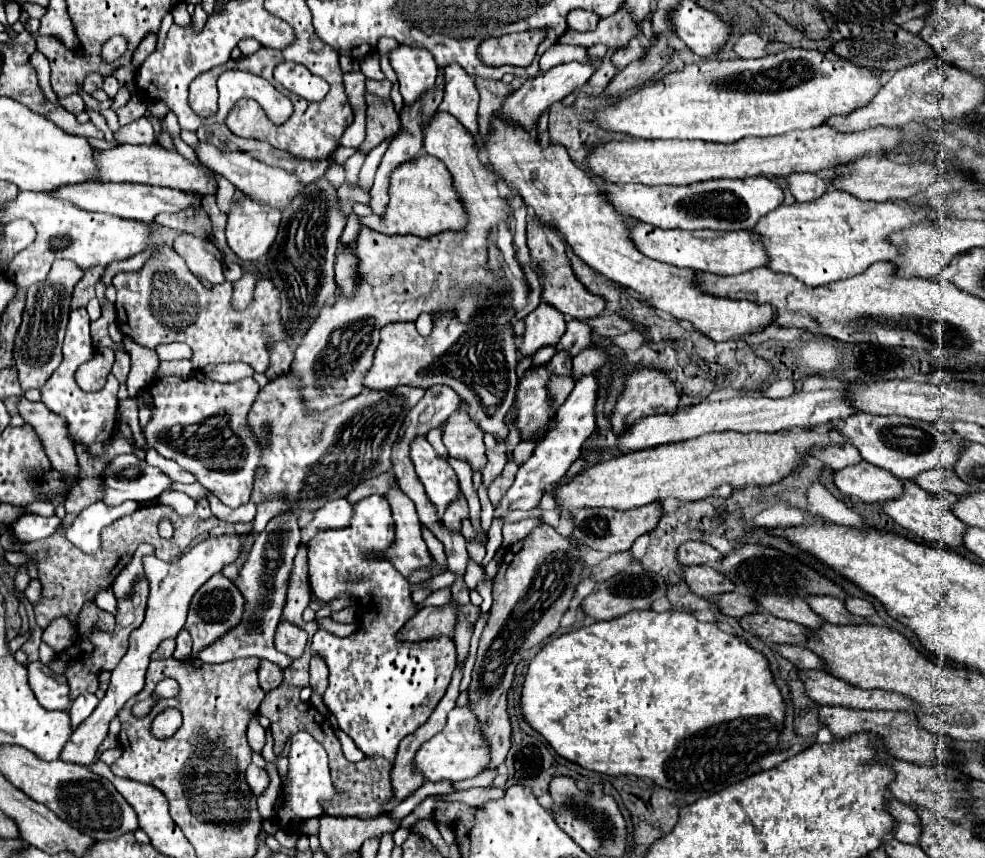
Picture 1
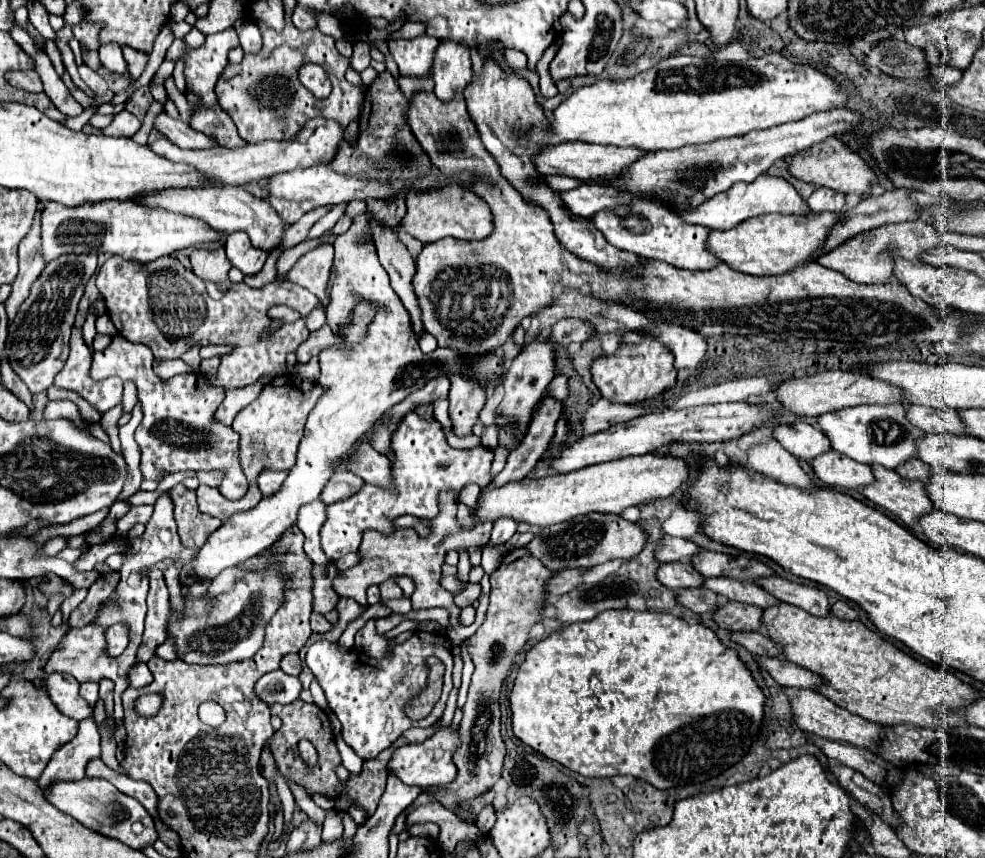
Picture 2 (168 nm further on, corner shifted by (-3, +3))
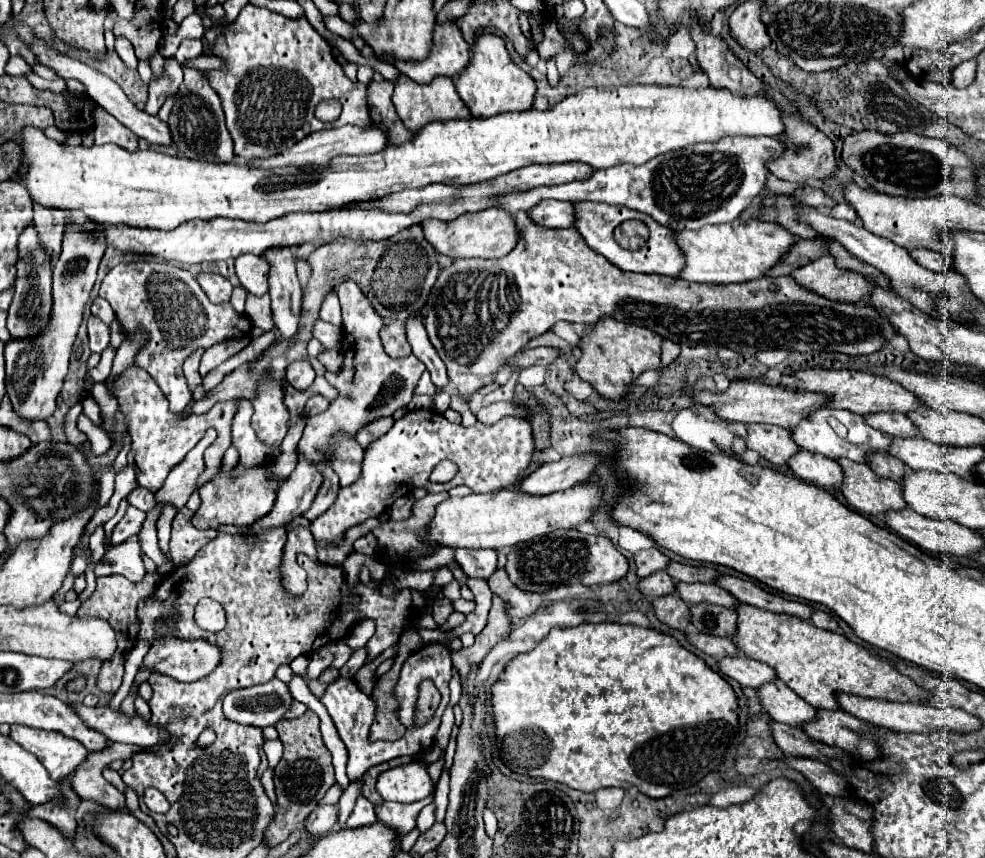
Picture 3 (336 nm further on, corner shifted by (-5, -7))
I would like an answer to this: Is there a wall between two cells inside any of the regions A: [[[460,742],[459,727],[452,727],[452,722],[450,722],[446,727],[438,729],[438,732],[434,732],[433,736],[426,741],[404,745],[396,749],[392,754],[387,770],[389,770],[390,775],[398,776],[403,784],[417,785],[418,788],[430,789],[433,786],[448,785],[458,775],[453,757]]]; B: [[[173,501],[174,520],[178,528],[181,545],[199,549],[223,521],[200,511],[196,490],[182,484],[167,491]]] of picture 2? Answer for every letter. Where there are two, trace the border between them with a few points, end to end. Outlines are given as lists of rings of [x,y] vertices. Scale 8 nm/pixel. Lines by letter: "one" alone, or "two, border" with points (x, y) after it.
A: one
B: one

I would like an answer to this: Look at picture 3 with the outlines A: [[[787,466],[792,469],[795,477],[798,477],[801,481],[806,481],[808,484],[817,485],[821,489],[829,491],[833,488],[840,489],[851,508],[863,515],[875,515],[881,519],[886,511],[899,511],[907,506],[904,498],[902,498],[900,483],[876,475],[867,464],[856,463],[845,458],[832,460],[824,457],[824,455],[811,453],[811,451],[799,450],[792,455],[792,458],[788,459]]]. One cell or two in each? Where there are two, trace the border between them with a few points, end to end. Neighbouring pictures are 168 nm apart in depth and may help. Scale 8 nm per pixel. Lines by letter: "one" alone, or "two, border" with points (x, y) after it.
A: two, border (835, 459), (842, 472), (838, 487)

